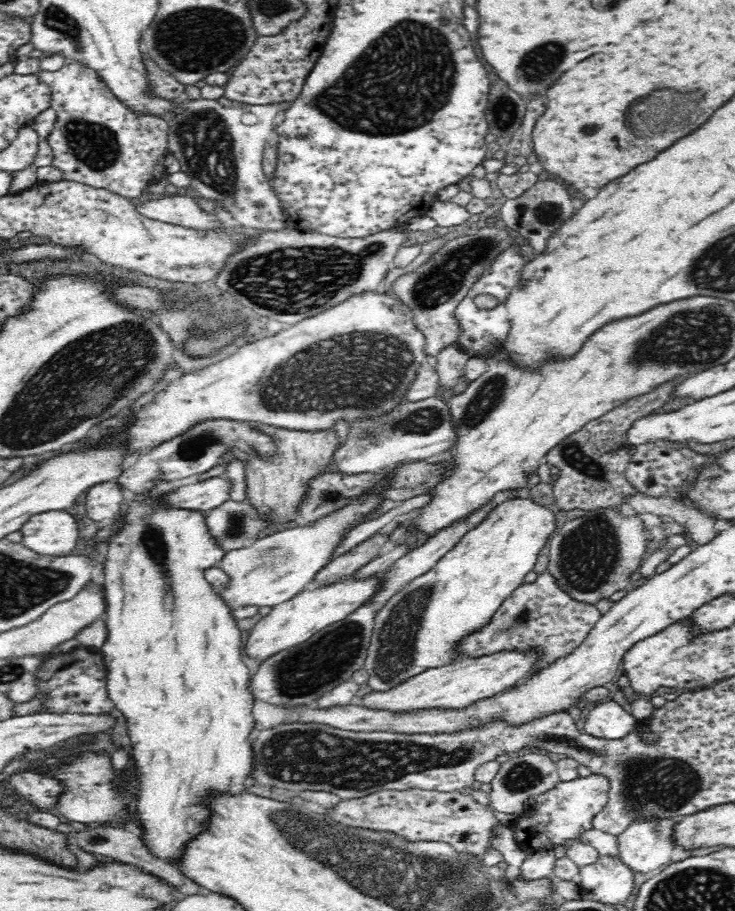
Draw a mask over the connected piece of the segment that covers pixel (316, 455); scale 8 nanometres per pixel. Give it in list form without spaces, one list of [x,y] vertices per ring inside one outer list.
[[[264,424],[254,428],[267,432],[278,445],[276,456],[259,456],[259,454],[250,453],[244,467],[248,503],[265,524],[254,538],[260,540],[284,529],[284,526],[288,526],[294,520],[300,521],[298,510],[309,498],[310,480],[317,478],[320,474],[333,471],[332,462],[334,462],[336,450],[341,446],[341,439],[336,431],[322,433],[288,431],[288,429],[284,431],[282,428]]]

